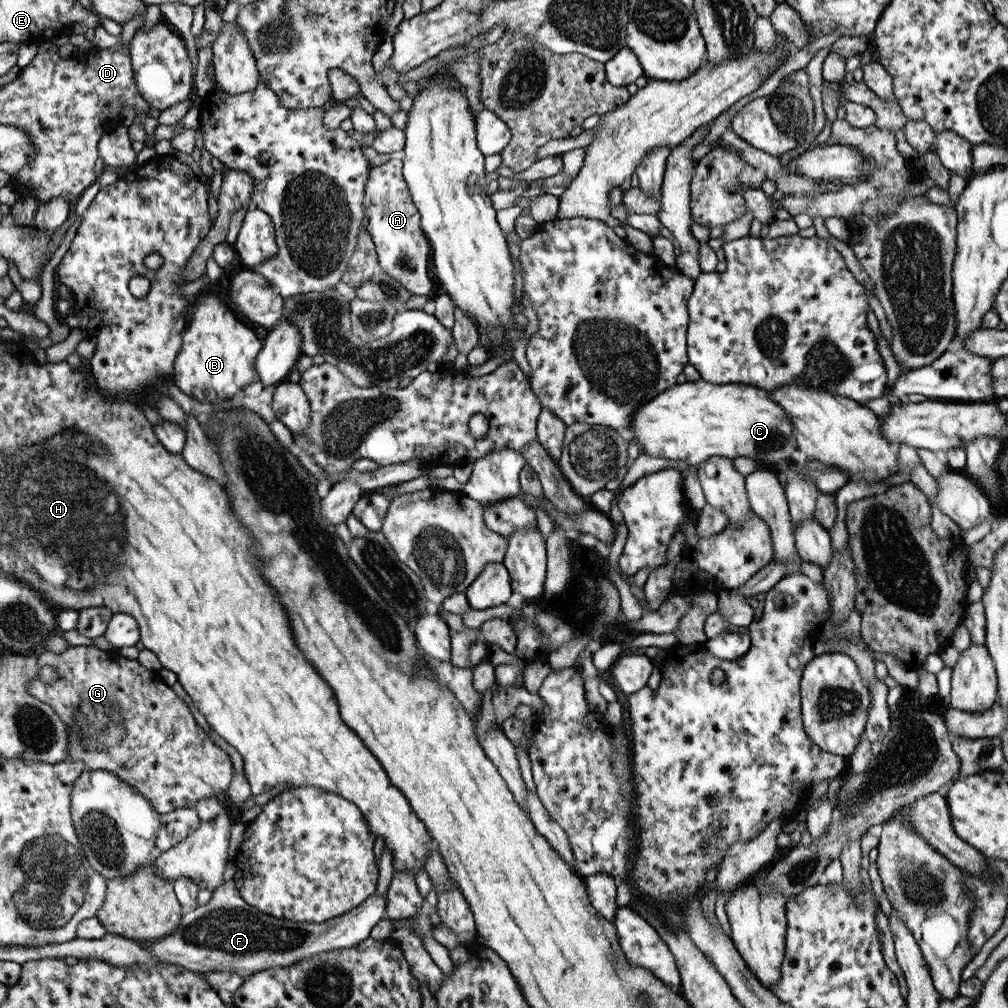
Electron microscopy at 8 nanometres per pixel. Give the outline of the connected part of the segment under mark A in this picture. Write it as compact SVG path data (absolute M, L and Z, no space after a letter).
M390 160L372 167L363 203L367 205L369 218L366 230L374 240L382 271L398 280L409 293L429 296L437 288L437 283L430 276L432 249L422 231L420 213L403 175L403 161Z

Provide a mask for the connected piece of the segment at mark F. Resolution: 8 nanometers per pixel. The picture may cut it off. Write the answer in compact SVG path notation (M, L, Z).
M226 879L222 886L213 891L208 904L183 916L176 932L156 940L154 944L140 944L154 960L183 965L190 971L204 974L207 971L232 972L246 979L272 968L291 967L291 964L303 962L310 956L355 947L367 940L374 926L386 918L386 893L375 893L347 915L325 923L284 921L247 904L235 881Z

